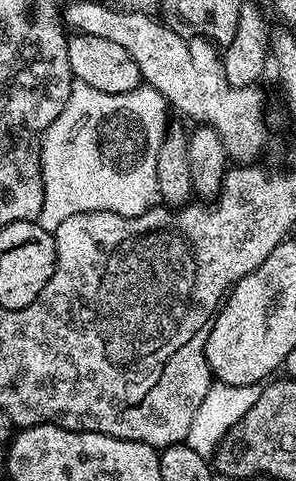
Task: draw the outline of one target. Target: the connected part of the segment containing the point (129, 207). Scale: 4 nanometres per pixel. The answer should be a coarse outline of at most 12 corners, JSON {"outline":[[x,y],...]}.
{"outline":[[71,86],[42,135],[53,233],[156,199],[168,126],[154,87]]}

